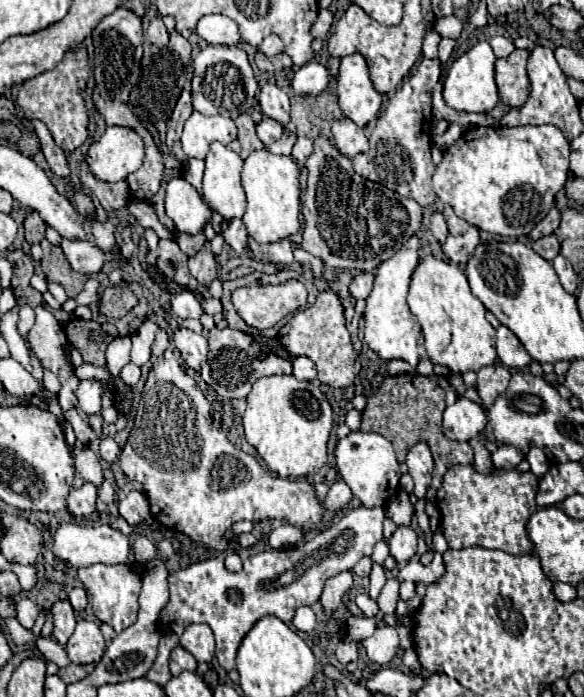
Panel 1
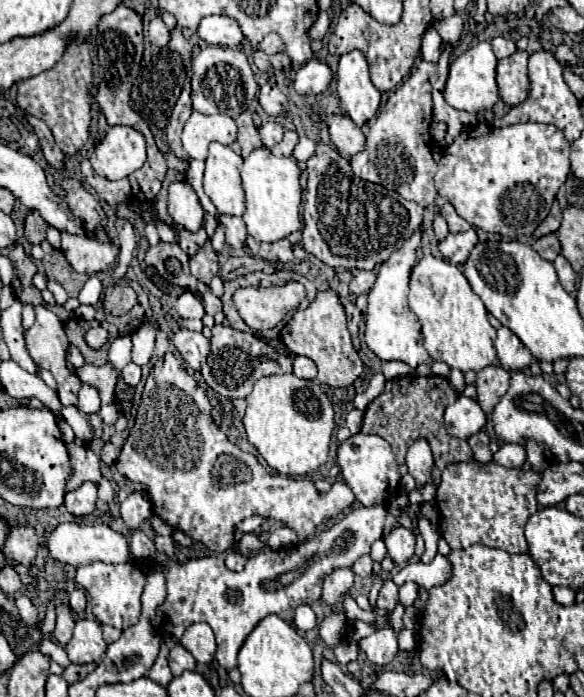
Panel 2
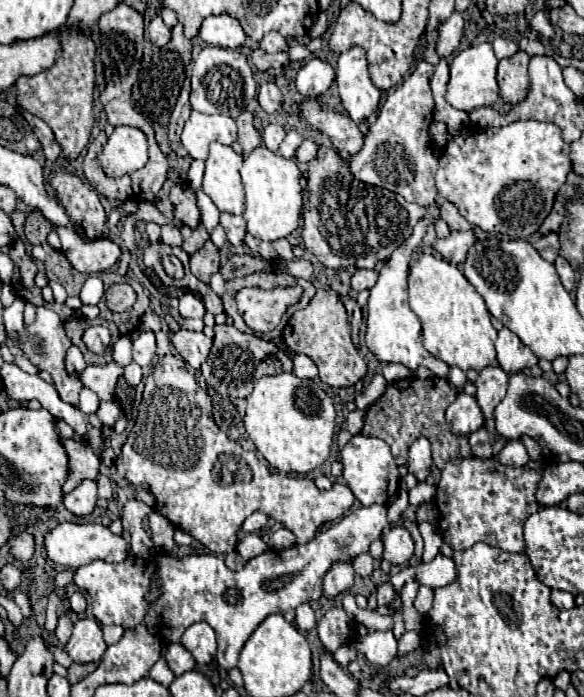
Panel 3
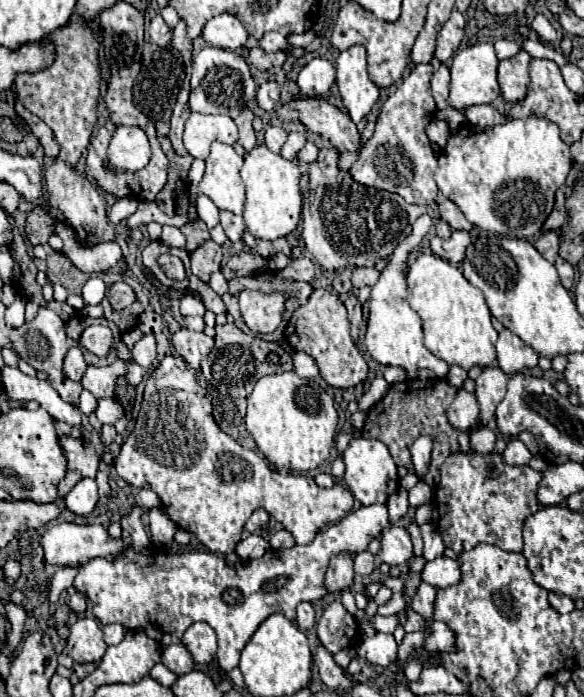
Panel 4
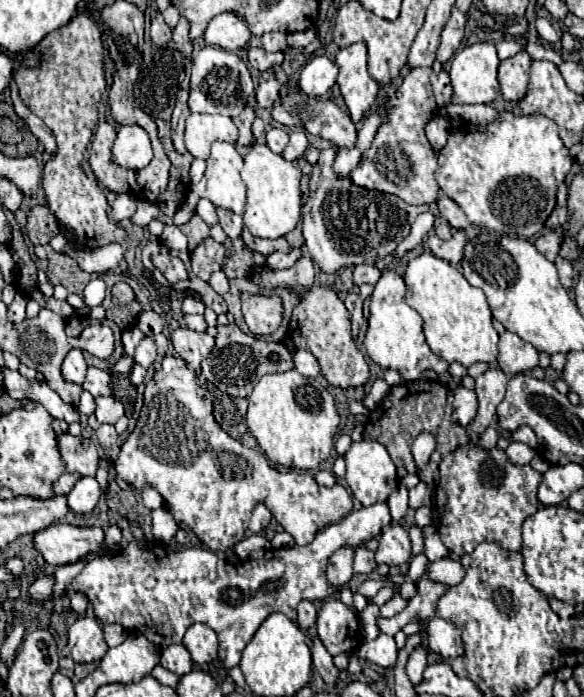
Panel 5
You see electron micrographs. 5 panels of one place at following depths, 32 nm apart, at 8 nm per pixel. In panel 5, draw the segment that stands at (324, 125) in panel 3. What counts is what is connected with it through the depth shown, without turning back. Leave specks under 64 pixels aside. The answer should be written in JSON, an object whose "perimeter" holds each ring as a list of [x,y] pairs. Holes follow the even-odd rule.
{"perimeter":[[[290,88],[286,98],[282,100],[282,104],[278,104],[278,108],[274,108],[272,118],[280,124],[286,126],[304,126],[310,134],[320,136],[324,140],[330,140],[334,146],[338,148],[354,148],[356,146],[356,126],[350,120],[350,114],[344,112],[342,108],[338,108],[336,104],[332,104],[326,96],[318,96],[318,98],[310,98],[304,96],[298,88]]]}

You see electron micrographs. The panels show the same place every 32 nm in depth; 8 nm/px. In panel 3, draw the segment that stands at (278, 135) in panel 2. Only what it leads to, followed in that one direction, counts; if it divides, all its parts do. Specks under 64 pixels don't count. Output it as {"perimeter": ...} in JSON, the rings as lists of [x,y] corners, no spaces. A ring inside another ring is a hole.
{"perimeter":[[[266,124],[262,128],[262,142],[268,150],[276,150],[280,146],[280,142],[284,140],[284,136],[286,136],[286,132],[278,124]]]}

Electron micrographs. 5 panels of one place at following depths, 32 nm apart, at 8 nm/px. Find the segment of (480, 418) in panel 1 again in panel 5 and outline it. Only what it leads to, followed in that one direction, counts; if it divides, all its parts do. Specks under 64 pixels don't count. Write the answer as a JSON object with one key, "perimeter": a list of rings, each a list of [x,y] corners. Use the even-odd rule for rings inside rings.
{"perimeter":[[[458,386],[452,404],[452,420],[456,420],[456,424],[466,428],[474,420],[476,412],[478,412],[478,400],[474,390],[466,390],[464,386]]]}

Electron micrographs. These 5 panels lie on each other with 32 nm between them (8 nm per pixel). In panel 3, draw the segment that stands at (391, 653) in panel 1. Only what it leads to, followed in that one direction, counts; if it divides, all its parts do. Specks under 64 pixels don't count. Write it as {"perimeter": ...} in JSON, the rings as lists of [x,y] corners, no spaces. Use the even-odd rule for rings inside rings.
{"perimeter":[[[390,630],[386,632],[370,632],[368,636],[360,638],[356,644],[358,652],[362,652],[368,662],[378,664],[378,666],[386,666],[396,658],[396,638]]]}

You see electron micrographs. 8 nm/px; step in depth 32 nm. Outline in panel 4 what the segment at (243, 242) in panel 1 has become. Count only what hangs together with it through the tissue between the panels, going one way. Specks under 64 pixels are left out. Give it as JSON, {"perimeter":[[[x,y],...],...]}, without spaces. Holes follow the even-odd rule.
{"perimeter":[[[222,210],[220,212],[220,224],[222,224],[222,228],[224,228],[224,232],[226,232],[226,236],[230,238],[232,244],[242,240],[242,234],[244,234],[244,228],[246,228],[242,216],[236,216],[232,212]]]}

